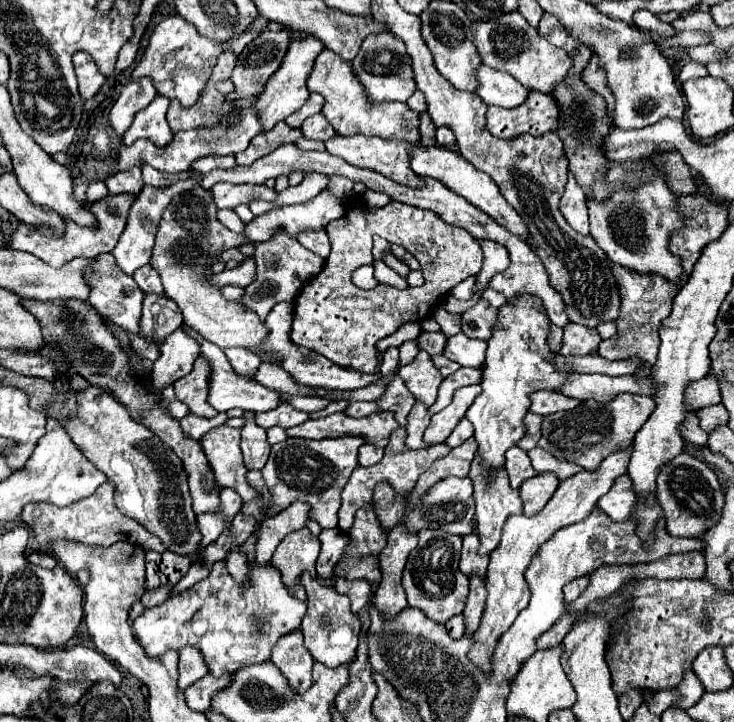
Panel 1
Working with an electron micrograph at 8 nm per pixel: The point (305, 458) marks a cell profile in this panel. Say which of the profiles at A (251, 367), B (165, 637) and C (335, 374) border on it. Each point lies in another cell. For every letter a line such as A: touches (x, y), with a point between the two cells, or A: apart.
A: apart
B: touches (269, 490)
C: apart

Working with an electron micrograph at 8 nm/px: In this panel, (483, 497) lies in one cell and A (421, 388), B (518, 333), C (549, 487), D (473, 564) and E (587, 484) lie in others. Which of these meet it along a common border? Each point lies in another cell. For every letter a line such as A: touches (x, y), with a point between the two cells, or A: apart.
A: apart
B: touches (485, 465)
C: touches (521, 501)
D: touches (479, 544)
E: touches (502, 530)

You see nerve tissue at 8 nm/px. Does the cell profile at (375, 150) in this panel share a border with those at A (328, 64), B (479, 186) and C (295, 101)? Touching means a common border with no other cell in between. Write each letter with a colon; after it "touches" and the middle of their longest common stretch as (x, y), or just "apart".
A: touches (375, 135)
B: touches (409, 163)
C: apart

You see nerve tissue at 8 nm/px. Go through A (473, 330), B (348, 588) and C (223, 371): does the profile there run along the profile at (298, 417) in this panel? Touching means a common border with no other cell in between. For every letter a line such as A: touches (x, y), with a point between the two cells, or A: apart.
A: apart
B: apart
C: touches (269, 410)

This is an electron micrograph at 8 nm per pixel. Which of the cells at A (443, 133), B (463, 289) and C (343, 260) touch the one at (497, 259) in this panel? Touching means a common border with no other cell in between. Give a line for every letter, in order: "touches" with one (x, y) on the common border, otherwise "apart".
A: apart
B: touches (475, 283)
C: touches (482, 257)

